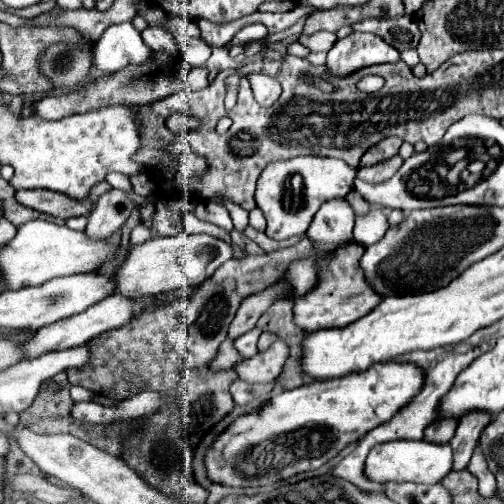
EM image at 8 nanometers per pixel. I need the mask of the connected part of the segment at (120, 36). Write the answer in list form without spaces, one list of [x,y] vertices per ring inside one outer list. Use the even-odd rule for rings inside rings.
[[[132,22],[110,26],[102,40],[94,46],[92,64],[102,74],[114,74],[130,64],[148,64],[152,58],[152,50],[142,42],[140,32],[132,26]]]

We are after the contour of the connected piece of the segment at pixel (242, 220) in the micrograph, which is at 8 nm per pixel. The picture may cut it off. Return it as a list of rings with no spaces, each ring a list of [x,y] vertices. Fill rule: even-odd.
[[[226,202],[224,204],[226,208],[228,208],[228,212],[230,212],[230,218],[234,220],[234,228],[238,228],[238,230],[244,230],[246,226],[248,226],[248,212],[244,210],[244,208],[240,208],[240,206],[236,206],[234,202]]]

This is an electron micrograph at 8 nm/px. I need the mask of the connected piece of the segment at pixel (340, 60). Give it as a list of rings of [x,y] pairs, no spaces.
[[[350,34],[334,44],[328,52],[326,64],[332,76],[344,78],[358,68],[396,60],[400,60],[400,52],[392,44],[384,42],[384,38],[372,34]]]

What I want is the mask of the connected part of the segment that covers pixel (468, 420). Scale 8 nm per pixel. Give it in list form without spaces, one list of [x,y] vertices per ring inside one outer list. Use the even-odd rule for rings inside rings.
[[[472,410],[460,418],[460,424],[456,428],[456,436],[450,440],[452,450],[456,452],[454,470],[462,470],[468,466],[470,456],[478,444],[478,438],[482,430],[490,424],[490,412],[484,410]]]

